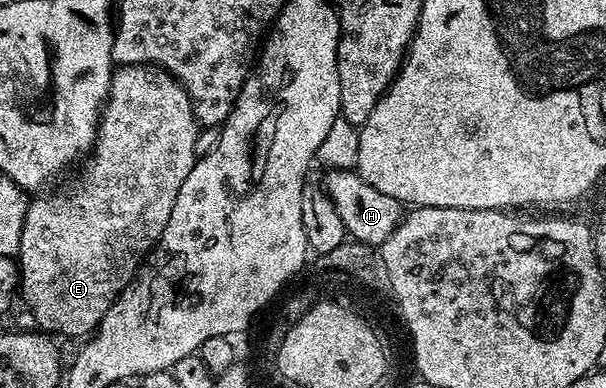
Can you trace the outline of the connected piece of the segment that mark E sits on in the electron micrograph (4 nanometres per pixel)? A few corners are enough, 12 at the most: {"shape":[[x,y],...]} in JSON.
{"shape":[[147,63],[113,70],[88,172],[37,194],[19,294],[95,331],[170,221],[202,125]]}

